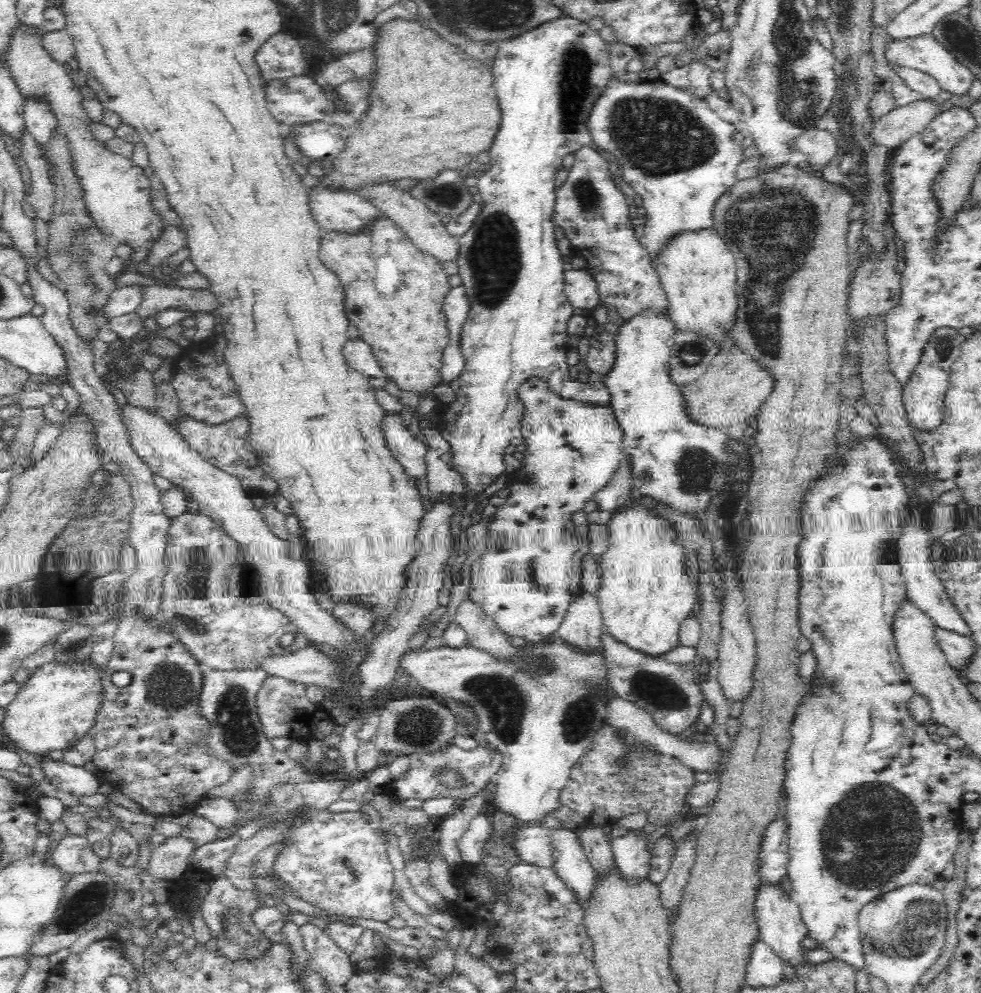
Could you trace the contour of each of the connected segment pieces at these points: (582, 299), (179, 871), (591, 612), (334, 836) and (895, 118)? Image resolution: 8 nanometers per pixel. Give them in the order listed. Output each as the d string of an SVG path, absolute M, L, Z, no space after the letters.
M585 268L565 272L564 285L563 291L574 308L594 309L600 304L597 283Z
M178 835L167 838L163 845L151 852L147 872L154 879L168 882L180 880L186 872L188 856L194 852L194 843Z
M582 591L570 603L556 637L579 657L592 658L601 654L602 632L604 627L596 594Z
M321 810L298 828L293 838L293 845L275 858L273 870L295 891L295 896L326 914L380 922L395 916L391 895L394 874L386 855L387 841L362 814Z
M917 100L896 107L888 114L873 121L872 131L869 133L871 142L888 150L901 146L912 135L922 131L927 123L932 122L938 115L940 102L935 100Z

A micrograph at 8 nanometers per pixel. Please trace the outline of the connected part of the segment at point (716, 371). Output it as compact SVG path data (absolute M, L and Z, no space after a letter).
M736 346L732 352L728 352L728 349L724 353L719 352L705 373L694 382L682 385L680 393L691 422L709 430L728 431L732 426L753 421L759 406L768 398L772 386L770 373Z

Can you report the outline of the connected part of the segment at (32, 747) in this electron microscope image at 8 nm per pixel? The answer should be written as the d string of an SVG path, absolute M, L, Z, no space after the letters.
M53 661L36 669L6 706L1 721L4 734L14 742L14 748L20 748L36 758L45 758L52 750L64 752L73 749L96 722L103 700L101 676L90 661L72 666L61 666Z

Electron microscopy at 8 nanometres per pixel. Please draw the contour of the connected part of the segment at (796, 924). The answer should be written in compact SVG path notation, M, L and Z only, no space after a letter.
M780 885L760 886L755 904L755 917L759 926L758 940L766 943L784 964L792 964L795 970L810 965L809 958L805 958L808 949L802 947L802 940L807 937L809 930L802 920L799 906L790 899Z

